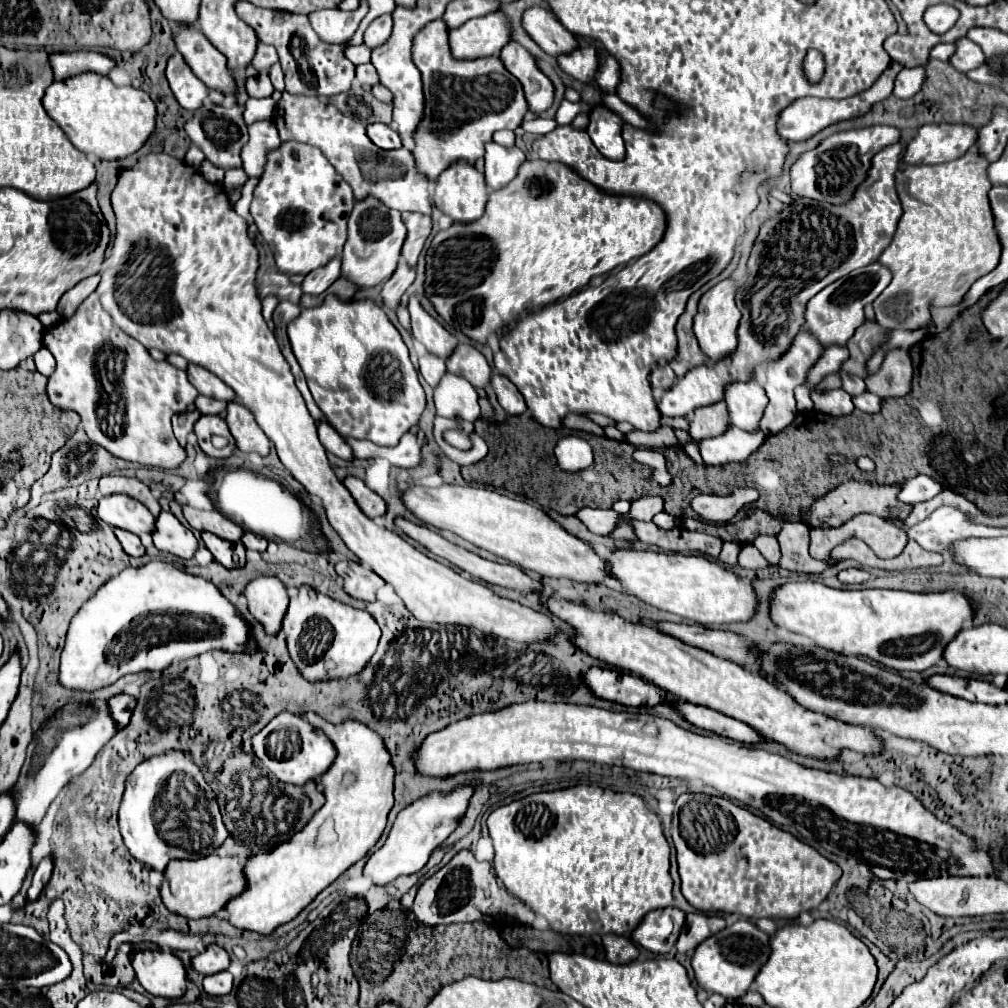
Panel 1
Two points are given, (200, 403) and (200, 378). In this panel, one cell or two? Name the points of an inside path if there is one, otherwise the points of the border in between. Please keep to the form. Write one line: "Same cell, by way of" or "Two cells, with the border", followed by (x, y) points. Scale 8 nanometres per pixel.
Two cells, with the border (200, 394), (204, 395), (205, 397), (212, 397), (216, 400), (226, 401), (228, 404)

